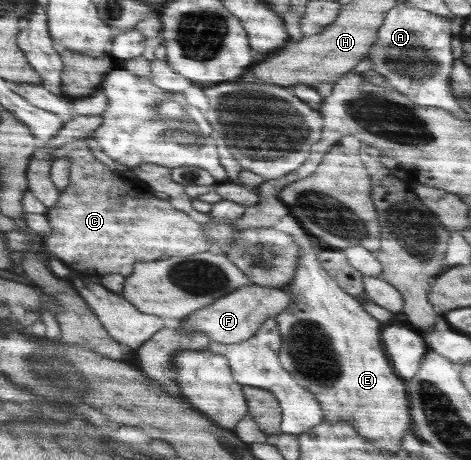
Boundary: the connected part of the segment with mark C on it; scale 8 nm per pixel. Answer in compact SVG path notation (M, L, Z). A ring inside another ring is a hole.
M78 139L59 148L54 148L51 155L51 163L55 160L67 158L69 160L70 179L68 185L60 192L57 204L46 212L49 224L53 232L44 242L44 248L52 253L52 257L60 259L69 268L79 272L93 272L93 274L131 274L133 264L137 262L151 262L157 258L188 257L198 252L209 251L211 241L203 235L202 225L191 216L187 216L181 210L175 210L169 206L170 202L155 198L153 190L147 188L146 183L139 179L125 179L105 164L97 161L91 154L85 140Z

